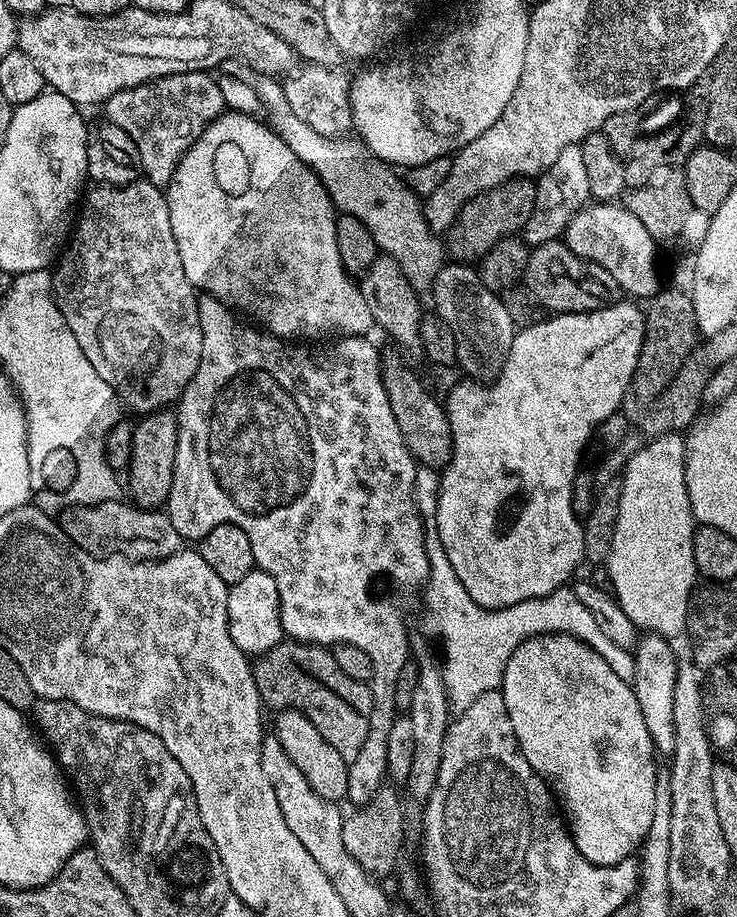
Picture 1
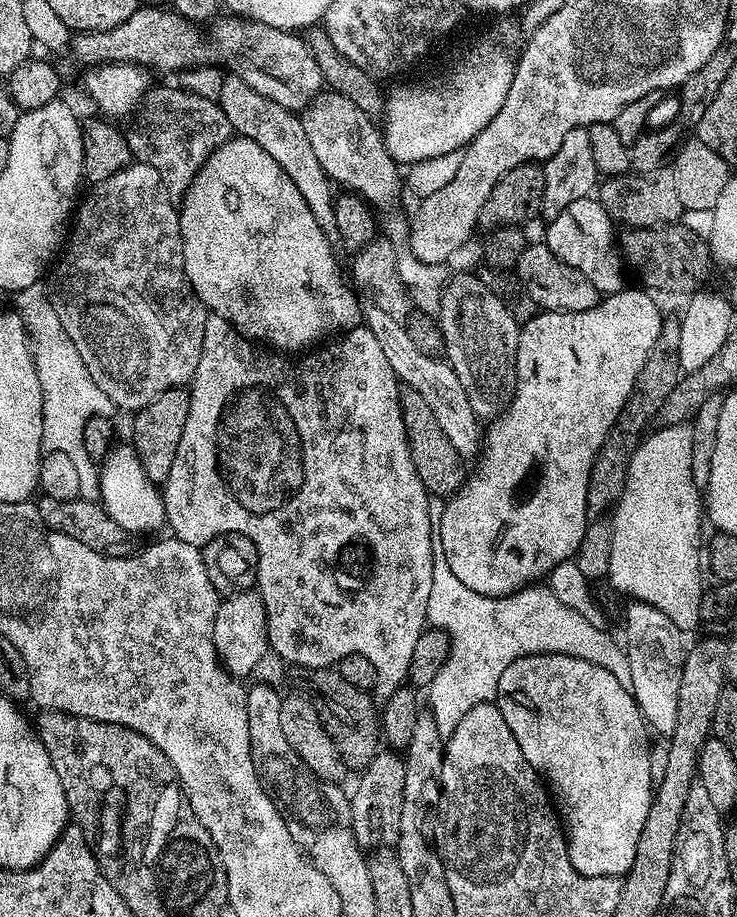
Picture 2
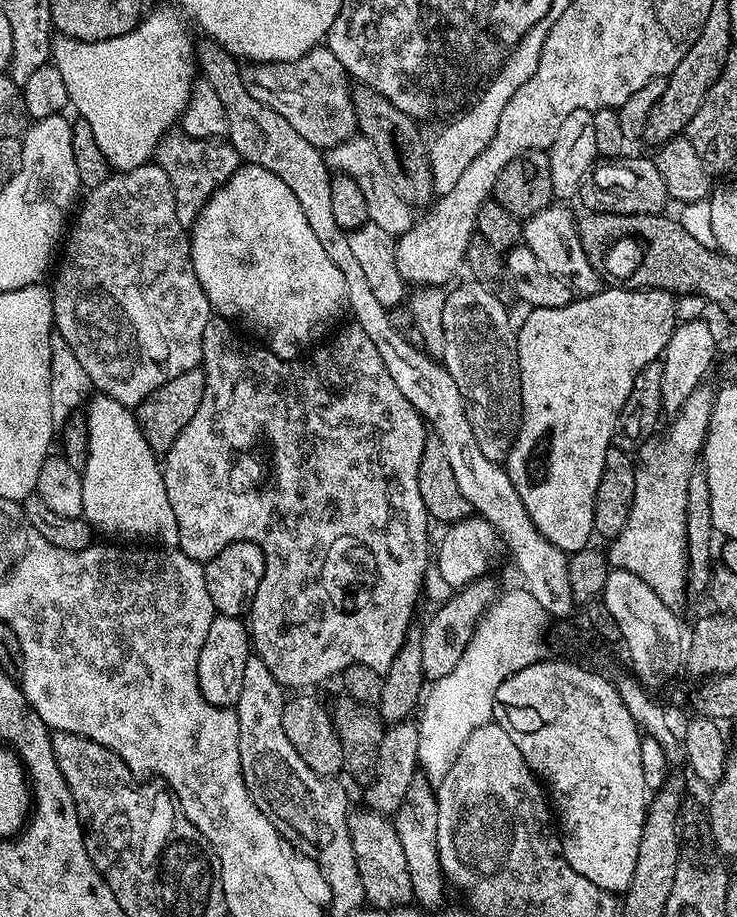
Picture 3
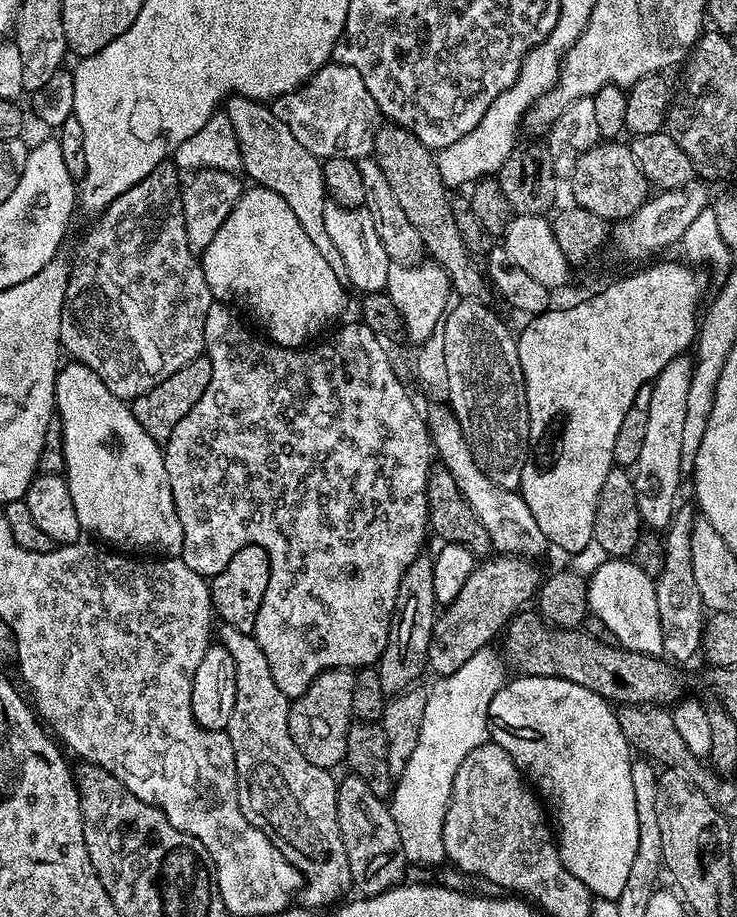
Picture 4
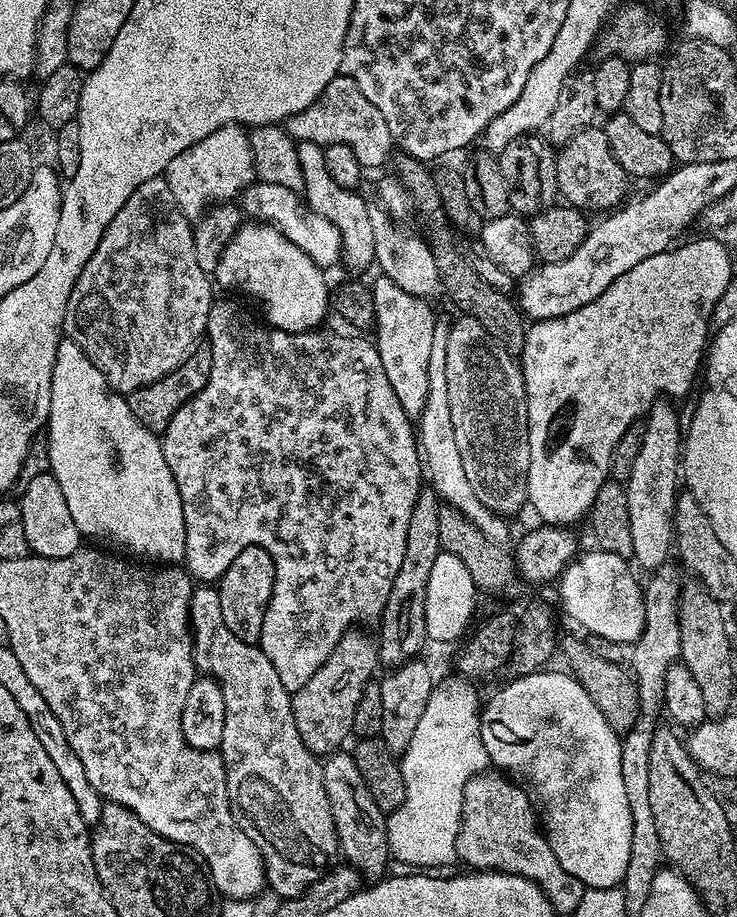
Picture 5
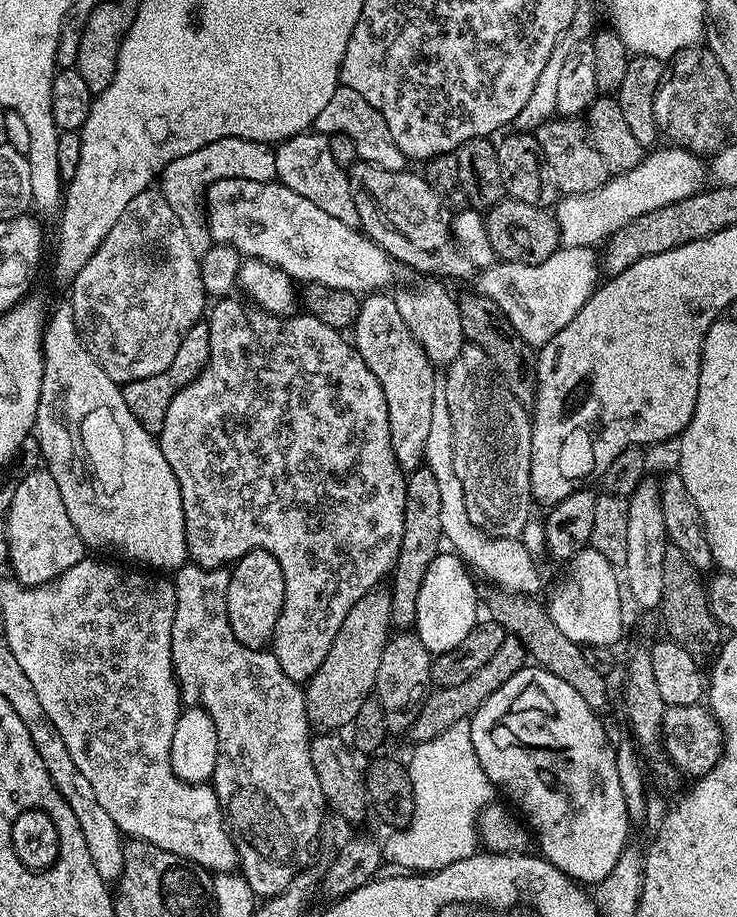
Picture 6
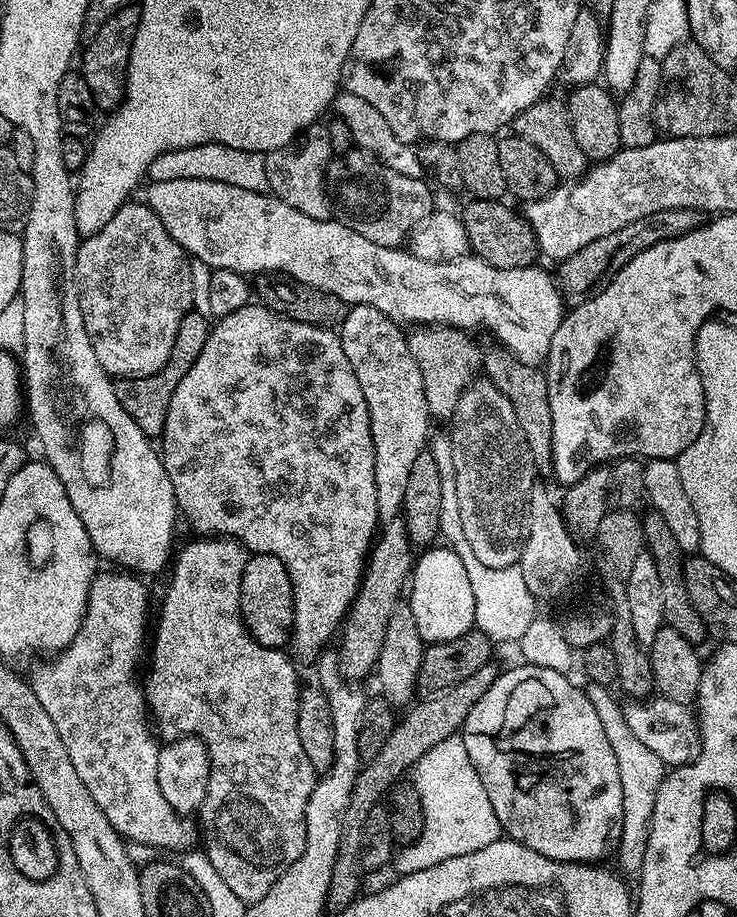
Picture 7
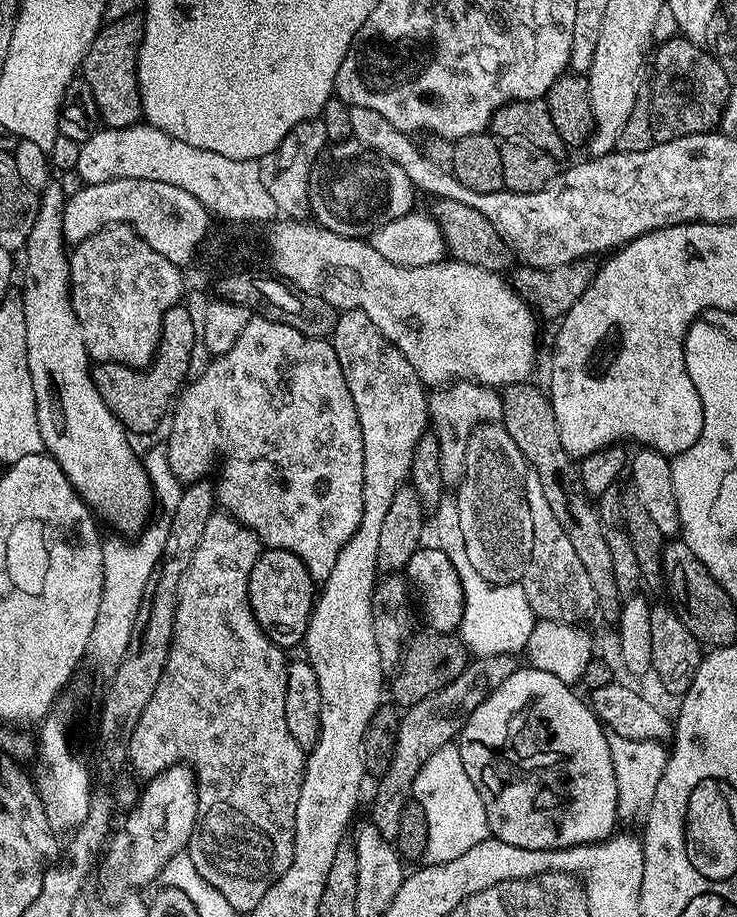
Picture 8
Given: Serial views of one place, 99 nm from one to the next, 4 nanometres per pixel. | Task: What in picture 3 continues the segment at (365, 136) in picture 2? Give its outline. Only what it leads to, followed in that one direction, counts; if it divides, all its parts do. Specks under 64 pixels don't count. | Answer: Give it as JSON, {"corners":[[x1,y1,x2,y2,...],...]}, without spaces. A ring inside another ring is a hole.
{"corners":[[359,134,354,135,346,142,327,149,326,159,333,173,341,172,354,178,354,182,358,182,358,187,362,189,362,195,366,198,366,210,371,224,397,238,412,229,414,209,402,198,402,194,398,194,390,174,386,174,386,166,382,166,382,158,378,158,378,150,374,150,374,142]]}

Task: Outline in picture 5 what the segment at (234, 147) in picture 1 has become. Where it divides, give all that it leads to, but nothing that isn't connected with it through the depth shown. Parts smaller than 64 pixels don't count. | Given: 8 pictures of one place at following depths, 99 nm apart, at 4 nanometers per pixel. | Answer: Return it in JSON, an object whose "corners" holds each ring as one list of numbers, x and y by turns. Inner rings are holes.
{"corners":[[244,222,240,229,232,236,232,241,222,252,214,273,217,285,225,288,225,293,241,292,252,300,257,300,264,307,267,323,278,330,287,332,310,332,321,327,320,324,330,316,330,283,326,277,325,269,320,268,307,256,294,242,284,237,273,224,263,222]]}

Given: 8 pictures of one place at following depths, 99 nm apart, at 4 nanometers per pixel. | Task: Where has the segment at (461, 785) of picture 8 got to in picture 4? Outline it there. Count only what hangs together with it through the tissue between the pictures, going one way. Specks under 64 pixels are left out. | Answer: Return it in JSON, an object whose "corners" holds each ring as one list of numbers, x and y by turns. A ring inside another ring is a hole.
{"corners":[[493,650,474,654,462,670,439,677,433,688,427,689,426,714,422,714,422,730,418,730,418,746,410,754,403,772,395,781,390,797,392,817,402,838,406,858,415,864,445,863,442,826,450,802,454,774,458,766,478,746,489,739,488,711,494,694,506,683,506,665]]}

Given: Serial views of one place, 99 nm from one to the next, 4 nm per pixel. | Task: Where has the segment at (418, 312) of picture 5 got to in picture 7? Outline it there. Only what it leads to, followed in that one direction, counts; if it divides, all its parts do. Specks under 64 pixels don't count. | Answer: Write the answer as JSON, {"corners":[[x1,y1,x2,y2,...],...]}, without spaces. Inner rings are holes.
{"corners":[[351,305,343,324,339,325,338,335,342,342,342,350,346,350,346,358,350,358,350,366,354,366,354,374,358,374,362,394,366,394,374,442,374,490,378,494,378,514,381,518,399,516,406,498,406,481,410,479,410,466,414,466,418,454,426,451,430,440,430,417,426,406,426,390,422,386,422,370,418,370,418,362,414,362,414,354,410,354,408,338,401,325,386,318,386,314,382,314,382,310,374,306]]}

